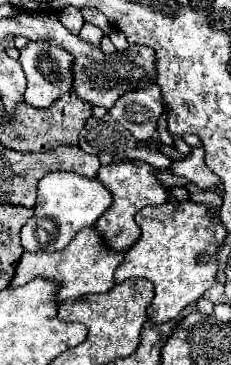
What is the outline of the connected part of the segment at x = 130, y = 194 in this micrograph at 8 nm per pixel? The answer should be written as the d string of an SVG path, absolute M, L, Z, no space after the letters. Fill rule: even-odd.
M116 161L116 163L110 163L110 165L102 167L98 171L96 179L100 183L104 183L104 187L112 193L112 205L96 221L94 229L98 231L98 235L102 237L104 245L110 251L122 253L128 247L132 247L140 237L140 227L136 225L134 215L146 205L162 205L162 203L166 203L168 193L162 187L162 183L156 181L156 177L152 177L152 169L148 167L148 163L138 163L136 165L136 161Z

